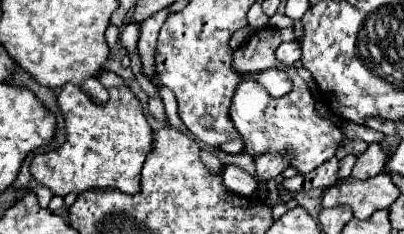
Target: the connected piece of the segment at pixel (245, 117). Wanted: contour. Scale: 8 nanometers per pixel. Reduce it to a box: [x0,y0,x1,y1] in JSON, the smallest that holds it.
[231,69,343,173]

